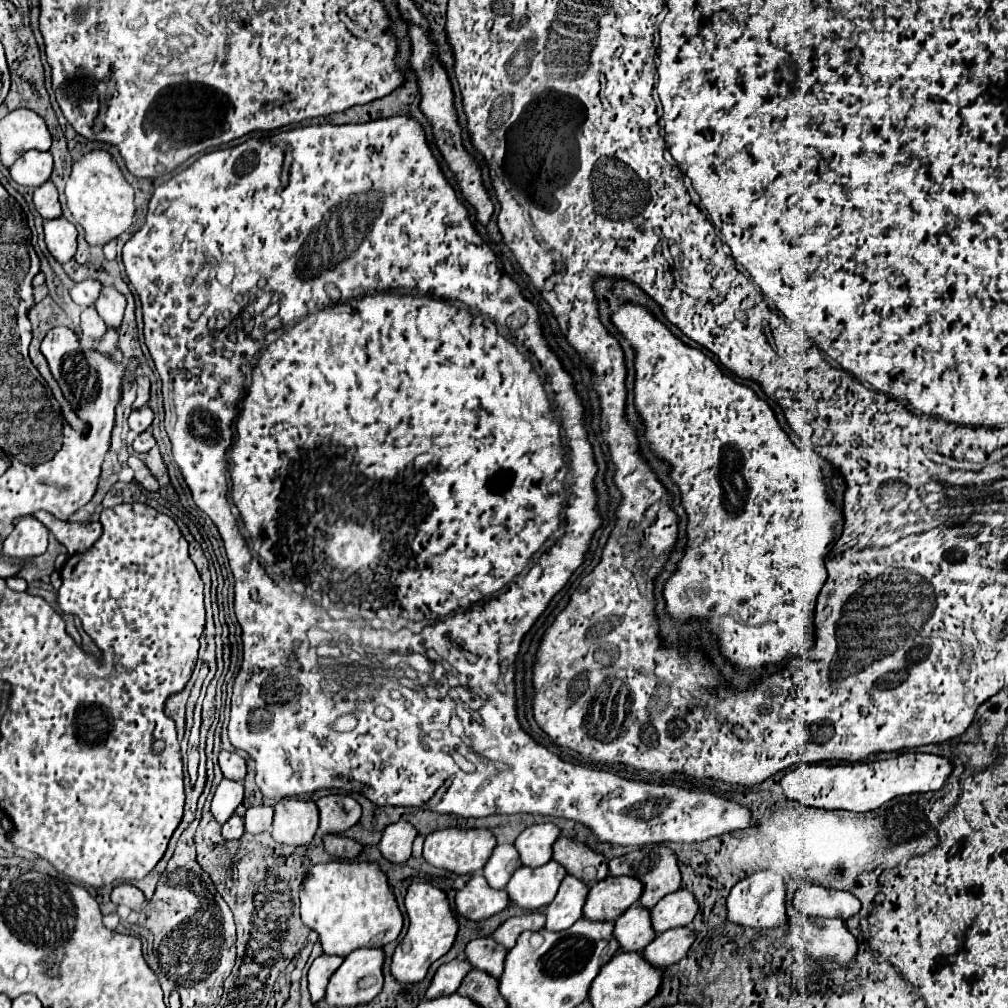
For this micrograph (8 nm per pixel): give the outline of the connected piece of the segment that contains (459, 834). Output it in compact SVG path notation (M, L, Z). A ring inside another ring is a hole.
M447 827L447 829L439 829L439 831L433 831L431 835L427 835L425 847L423 847L423 857L439 869L447 869L457 875L465 875L465 873L481 871L485 867L485 863L489 861L495 845L497 843L495 843L491 831Z

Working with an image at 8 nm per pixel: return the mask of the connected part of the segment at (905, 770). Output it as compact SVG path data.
M905 751L897 757L859 761L859 763L839 763L839 765L799 765L781 779L783 793L789 799L805 803L817 809L845 809L855 813L865 813L881 807L899 795L939 791L951 773L951 763L945 757L931 753Z

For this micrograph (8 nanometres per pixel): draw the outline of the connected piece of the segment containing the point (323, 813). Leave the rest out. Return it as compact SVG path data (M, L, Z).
M325 795L317 801L317 807L323 833L343 833L361 817L361 805L351 795Z

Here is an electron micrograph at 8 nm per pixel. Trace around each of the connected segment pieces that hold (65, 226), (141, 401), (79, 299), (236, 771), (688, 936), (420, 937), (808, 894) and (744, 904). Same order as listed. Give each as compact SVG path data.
M65 217L45 221L45 243L49 253L59 261L67 263L77 251L77 229Z
M139 377L137 379L137 399L133 403L133 409L139 409L139 407L147 405L147 401L149 401L149 389L151 389L149 377Z
M85 279L85 281L79 281L75 283L75 287L69 291L71 299L81 305L81 307L91 307L95 303L95 299L99 297L101 293L101 283L93 281L93 279Z
M221 751L219 753L219 767L227 779L243 781L243 777L245 777L245 759L239 753Z
M677 927L677 929L669 929L661 935L657 935L643 951L645 959L655 965L655 967L669 967L677 961L681 961L689 947L693 945L693 927Z
M413 883L407 889L407 915L409 915L409 929L403 941L397 945L393 961L391 961L391 973L401 983L417 983L423 981L431 963L435 963L439 957L443 957L457 935L459 923L455 913L449 907L445 891L429 885L429 883Z
M807 883L797 889L793 905L803 915L813 917L839 917L847 921L861 909L861 903L855 895L847 891L831 891L815 883Z
M755 871L753 875L741 879L729 893L727 897L727 911L729 911L729 921L747 925L747 927L759 927L759 929L769 929L783 925L787 915L785 915L785 887L783 879L773 873L773 871Z

